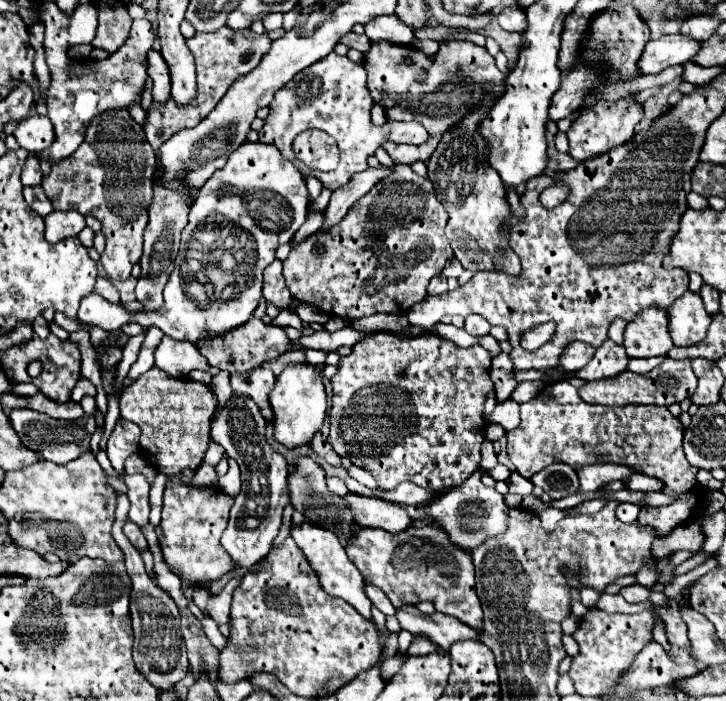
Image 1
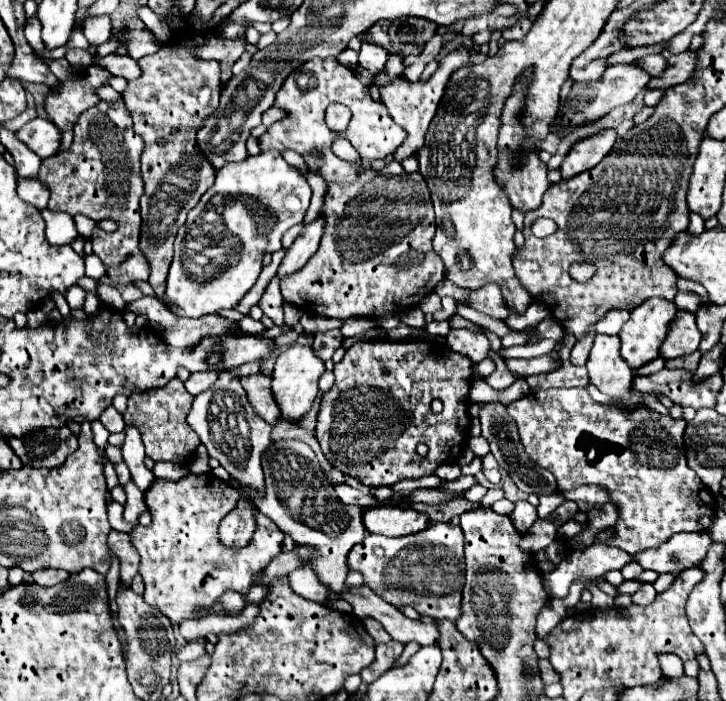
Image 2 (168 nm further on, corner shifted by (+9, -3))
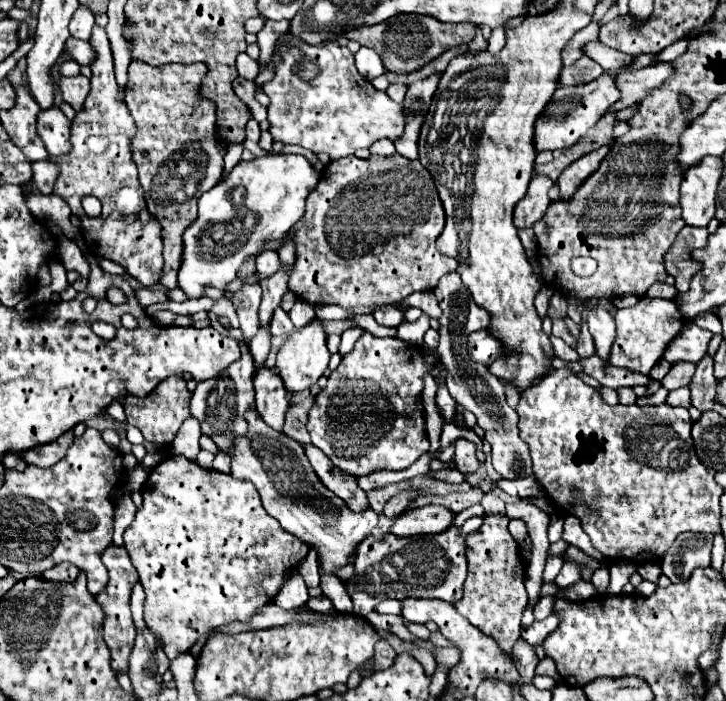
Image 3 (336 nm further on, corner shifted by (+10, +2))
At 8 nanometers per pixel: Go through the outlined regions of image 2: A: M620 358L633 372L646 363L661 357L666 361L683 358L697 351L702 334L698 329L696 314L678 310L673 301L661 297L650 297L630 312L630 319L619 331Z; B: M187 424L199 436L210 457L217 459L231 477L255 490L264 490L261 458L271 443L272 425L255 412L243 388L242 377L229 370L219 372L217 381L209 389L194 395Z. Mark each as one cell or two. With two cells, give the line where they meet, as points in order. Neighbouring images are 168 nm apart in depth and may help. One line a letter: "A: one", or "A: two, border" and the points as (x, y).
A: two, border (678, 310), (669, 324), (666, 337), (662, 341), (659, 350), (660, 356)
B: one

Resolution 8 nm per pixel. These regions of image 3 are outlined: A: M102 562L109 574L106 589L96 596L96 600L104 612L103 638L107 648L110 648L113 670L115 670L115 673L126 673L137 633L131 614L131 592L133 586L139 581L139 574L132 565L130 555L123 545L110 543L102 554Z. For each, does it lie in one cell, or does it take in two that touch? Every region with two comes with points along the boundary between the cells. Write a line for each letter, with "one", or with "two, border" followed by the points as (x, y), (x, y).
A: one

